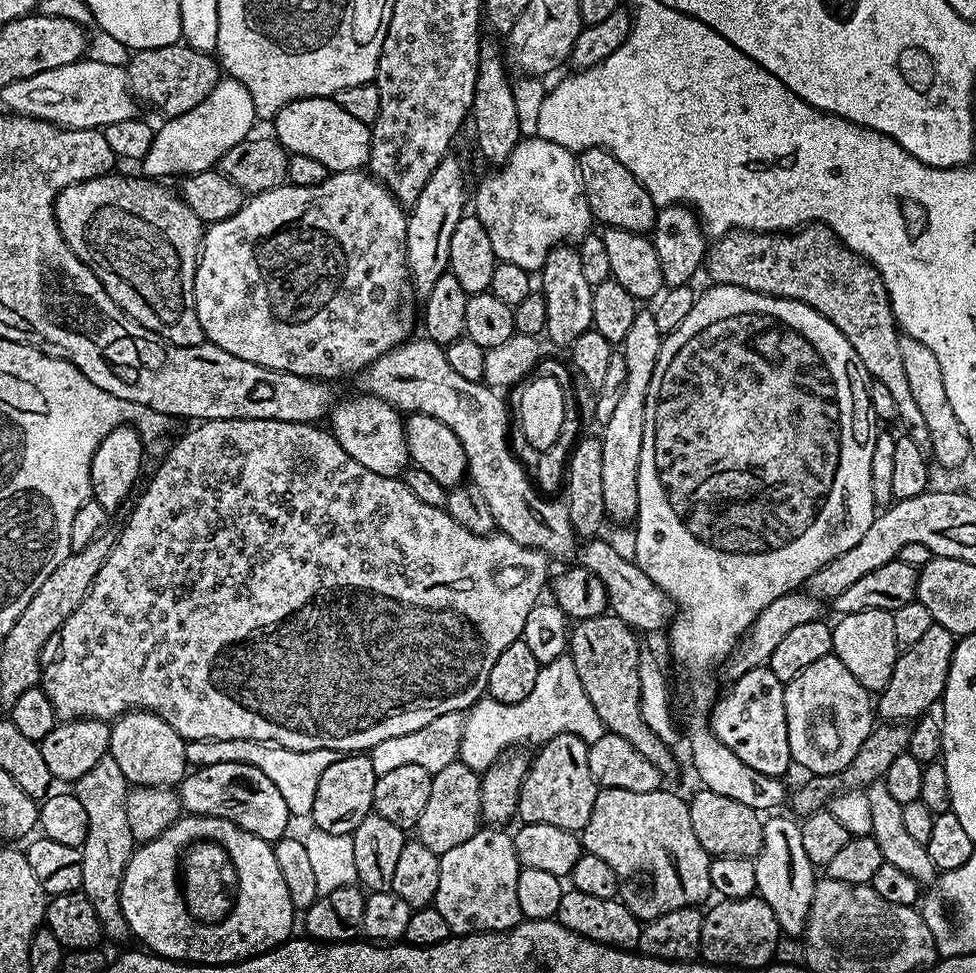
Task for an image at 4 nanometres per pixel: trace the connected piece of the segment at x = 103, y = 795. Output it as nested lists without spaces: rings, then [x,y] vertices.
[[[109,754],[90,770],[90,774],[82,774],[82,778],[74,781],[74,791],[78,802],[82,802],[86,810],[88,822],[86,842],[80,849],[82,854],[81,889],[94,906],[103,935],[108,940],[109,938],[112,940],[129,939],[128,923],[120,905],[120,887],[122,878],[126,874],[126,866],[132,861],[134,851],[134,841],[130,834],[130,818],[126,818],[126,798],[130,785],[122,774],[118,762],[114,762],[114,758]]]

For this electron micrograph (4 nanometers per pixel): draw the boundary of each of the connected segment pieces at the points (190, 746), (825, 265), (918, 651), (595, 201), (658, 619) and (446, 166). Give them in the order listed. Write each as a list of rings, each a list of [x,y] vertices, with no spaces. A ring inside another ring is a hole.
[[[190,740],[185,743],[184,749],[189,765],[196,768],[214,766],[218,762],[238,762],[262,770],[262,774],[266,774],[266,778],[270,778],[270,782],[278,786],[278,794],[286,798],[289,813],[293,817],[304,818],[311,817],[314,794],[318,790],[318,778],[322,778],[322,773],[338,758],[338,753],[334,750],[295,752],[289,748],[262,744],[259,740]]]
[[[806,224],[802,228],[797,228],[791,234],[765,234],[762,232],[746,232],[743,230],[733,230],[725,236],[713,239],[706,253],[706,270],[708,268],[709,281],[718,284],[729,284],[730,286],[742,286],[746,290],[754,290],[761,292],[767,296],[781,296],[787,300],[797,300],[806,306],[810,306],[814,310],[818,310],[818,314],[822,314],[830,322],[834,322],[834,326],[838,326],[838,330],[842,330],[842,334],[850,342],[850,346],[854,346],[854,354],[858,354],[860,359],[860,367],[875,383],[886,386],[886,390],[890,390],[890,395],[894,398],[894,406],[896,407],[896,420],[901,424],[903,435],[908,436],[918,446],[918,450],[924,453],[931,453],[932,443],[930,442],[930,429],[926,427],[926,421],[922,415],[922,410],[918,410],[918,402],[914,402],[914,394],[910,391],[910,384],[906,382],[906,368],[902,366],[902,352],[900,350],[900,336],[898,333],[898,325],[892,316],[892,304],[888,301],[888,291],[880,277],[880,271],[875,268],[869,260],[859,256],[856,252],[851,252],[839,238],[825,224]]]
[[[932,624],[926,634],[914,646],[903,649],[897,655],[894,674],[890,682],[878,694],[874,708],[879,719],[884,722],[906,722],[919,718],[932,707],[937,707],[943,697],[946,678],[950,674],[950,662],[956,649],[957,637],[946,630],[946,626]]]
[[[586,148],[576,156],[576,168],[580,171],[580,181],[584,183],[586,202],[590,206],[593,217],[601,220],[604,228],[630,230],[641,234],[651,233],[655,226],[657,204],[652,201],[650,194],[642,186],[612,152],[604,148]]]
[[[607,539],[592,540],[584,548],[579,563],[598,578],[602,578],[602,586],[606,586],[608,606],[611,615],[622,618],[637,633],[660,632],[669,627],[674,619],[674,605],[662,589],[650,578],[646,578],[643,570],[636,565],[635,560],[626,561],[617,555]]]
[[[449,154],[444,161],[430,174],[422,194],[410,206],[408,217],[408,233],[406,246],[408,247],[408,271],[410,284],[418,294],[417,297],[427,296],[430,286],[438,282],[440,275],[448,267],[450,254],[450,234],[454,234],[454,226],[466,214],[464,208],[464,168]]]

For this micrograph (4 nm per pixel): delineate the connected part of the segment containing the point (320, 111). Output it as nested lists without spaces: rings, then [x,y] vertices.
[[[307,96],[292,100],[274,117],[275,139],[291,154],[306,154],[326,166],[329,173],[355,172],[363,169],[370,158],[372,129],[358,122],[338,106],[335,99],[327,96]]]

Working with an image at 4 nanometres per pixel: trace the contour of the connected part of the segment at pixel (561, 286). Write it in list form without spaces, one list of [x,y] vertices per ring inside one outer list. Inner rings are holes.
[[[561,246],[550,250],[544,265],[538,273],[538,288],[546,302],[546,326],[544,332],[556,344],[570,346],[578,334],[586,334],[592,328],[594,308],[592,289],[582,274],[579,251],[572,246]],[[540,279],[540,280],[539,280]]]

